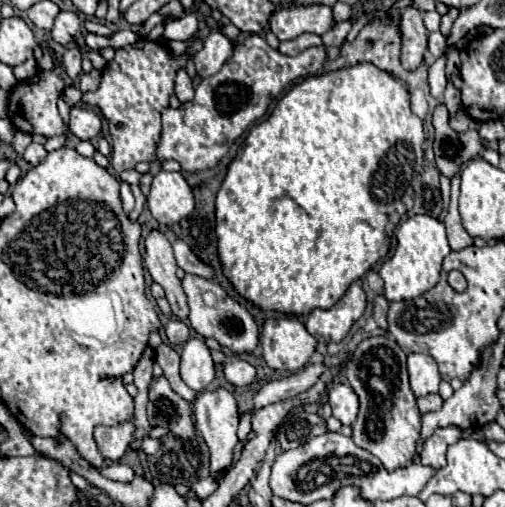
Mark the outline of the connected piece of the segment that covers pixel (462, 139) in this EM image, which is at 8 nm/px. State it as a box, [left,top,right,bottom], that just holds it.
[432,105,484,179]

